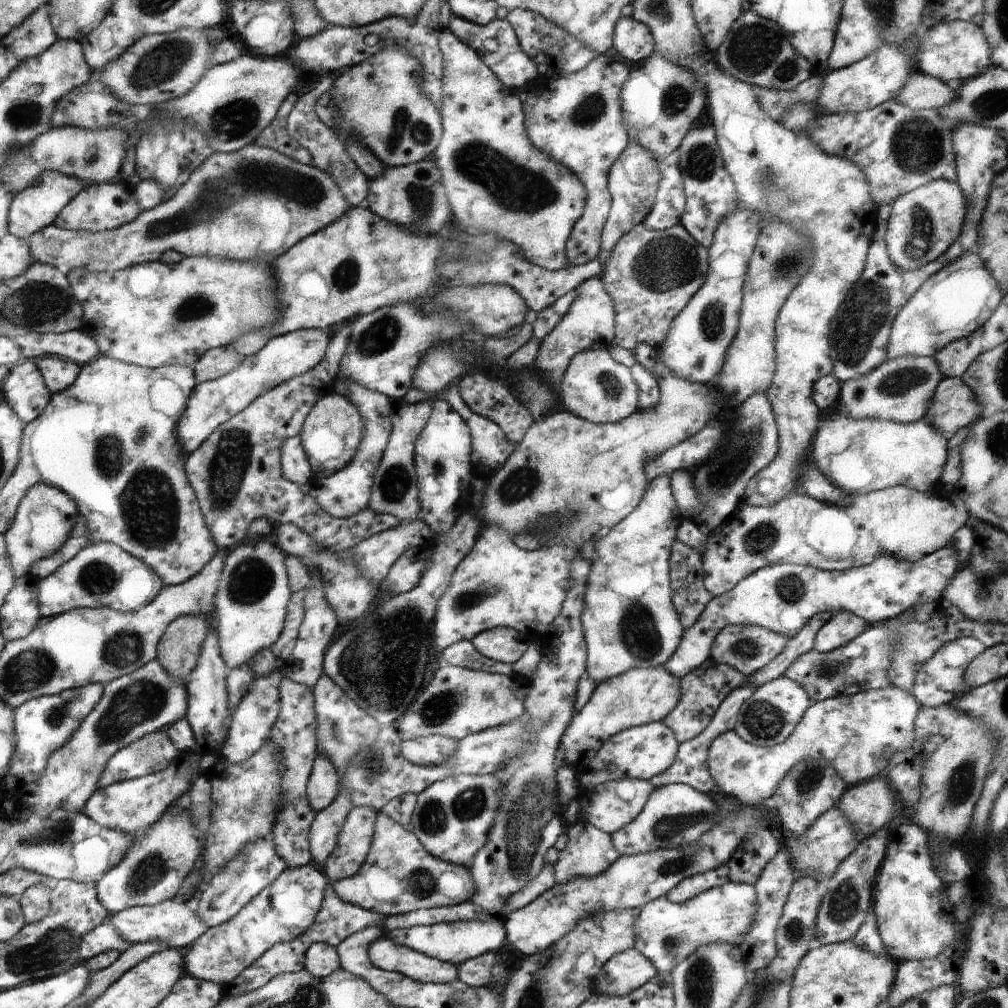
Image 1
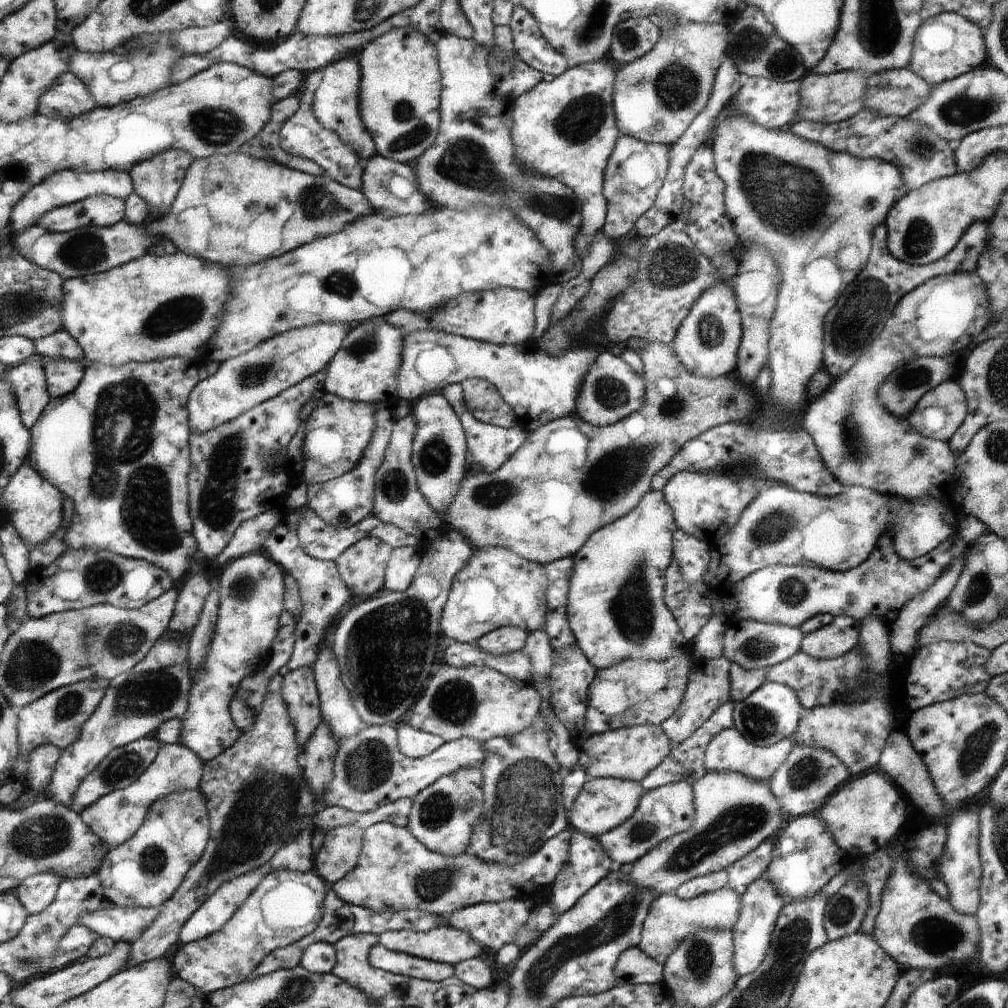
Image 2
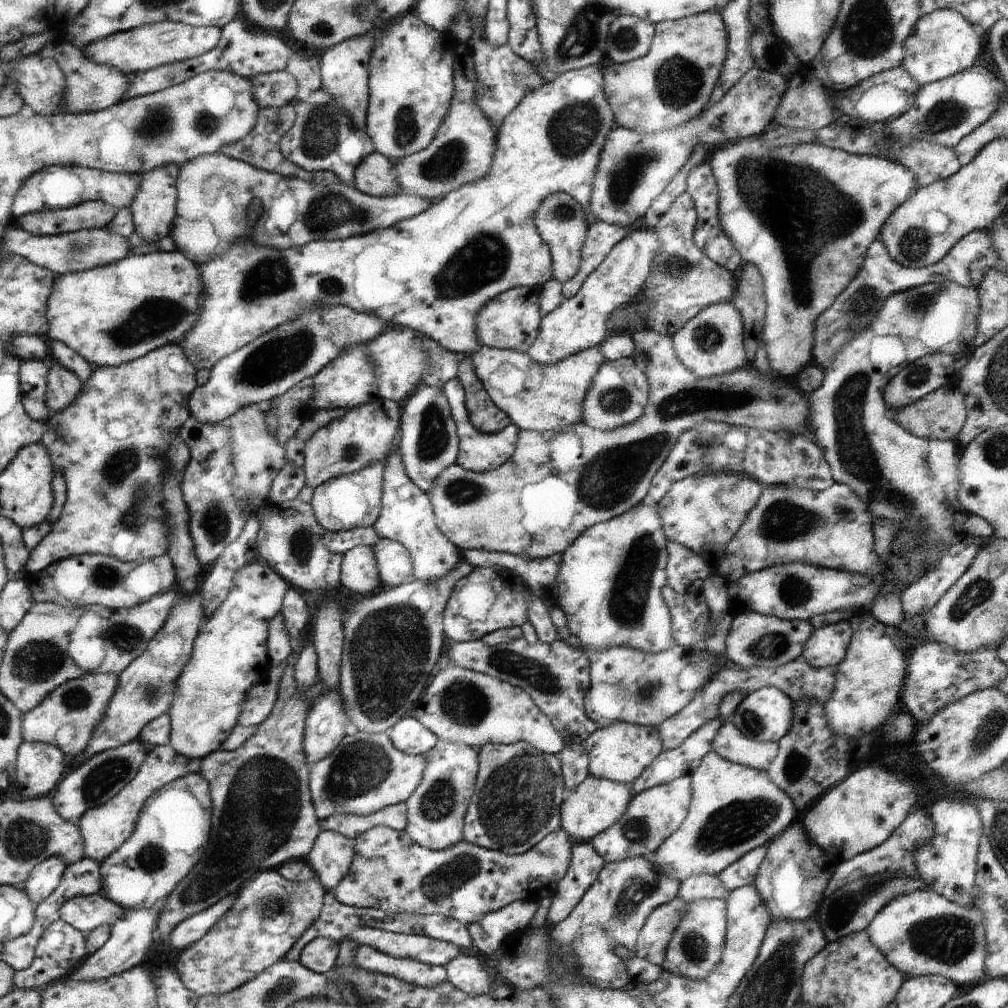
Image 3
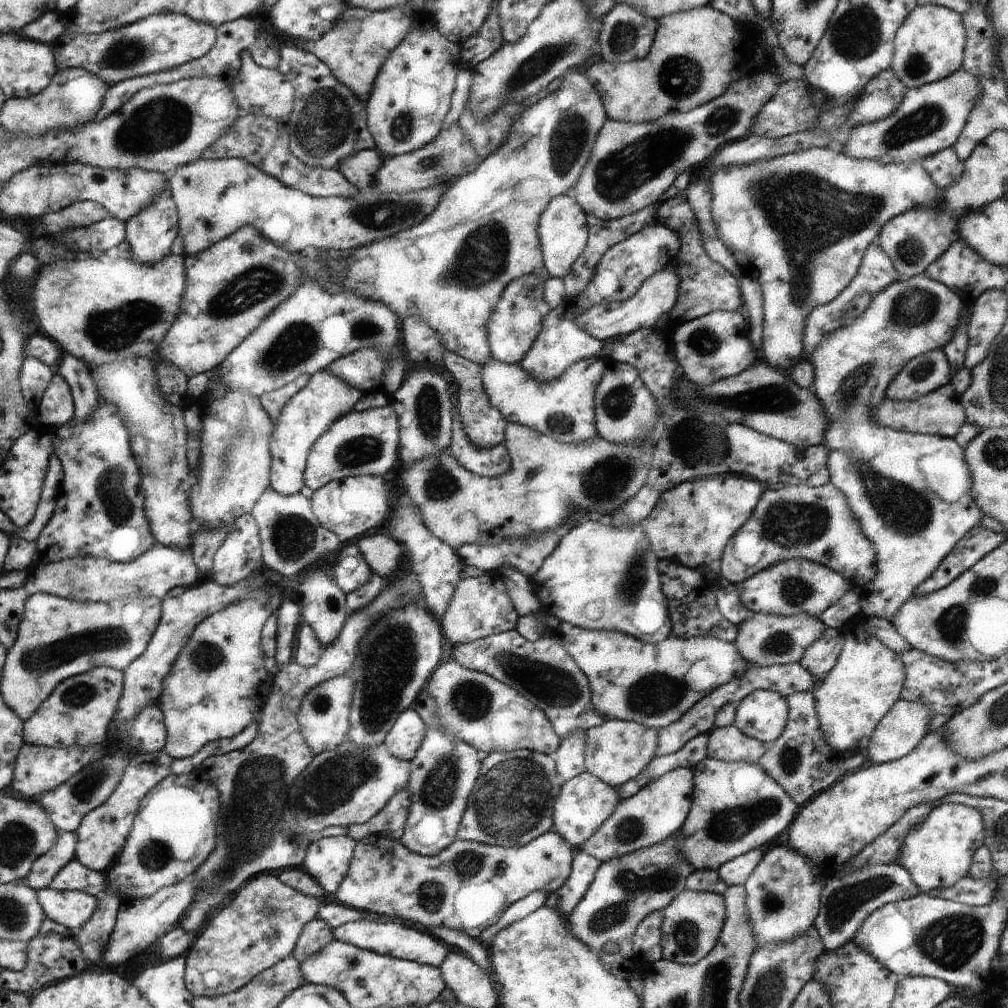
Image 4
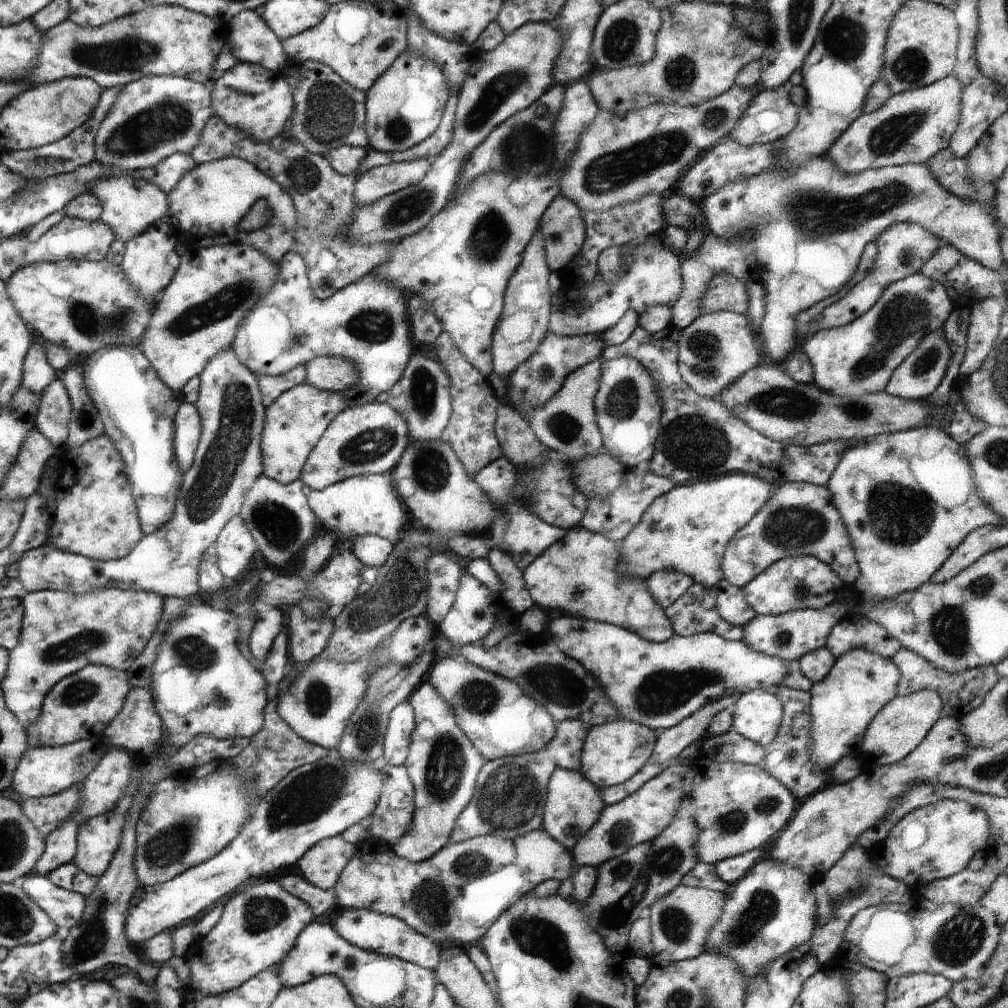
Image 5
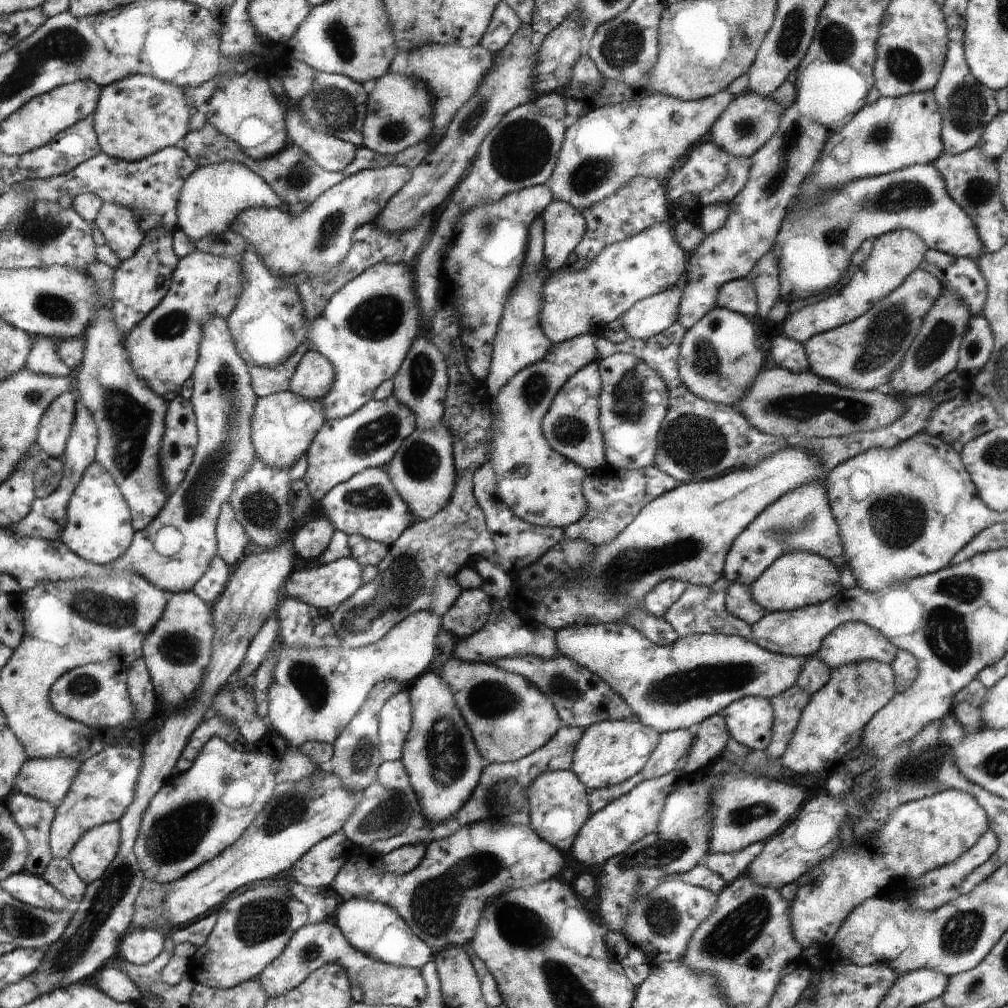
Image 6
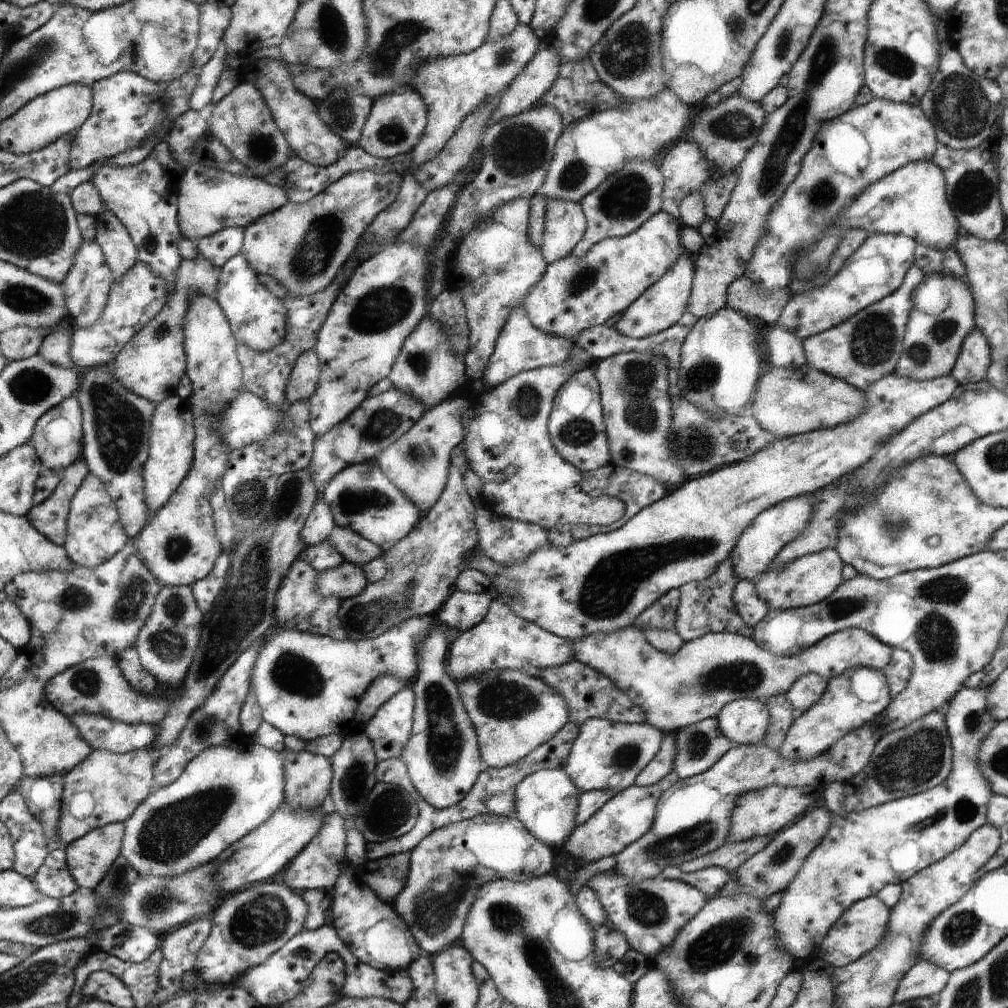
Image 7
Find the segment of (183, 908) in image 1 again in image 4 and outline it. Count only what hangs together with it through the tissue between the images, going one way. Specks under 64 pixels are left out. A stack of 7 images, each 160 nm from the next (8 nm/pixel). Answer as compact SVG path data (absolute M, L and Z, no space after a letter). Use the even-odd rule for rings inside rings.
M52 888L39 891L39 899L48 917L76 932L95 916L101 901L96 895L84 891Z

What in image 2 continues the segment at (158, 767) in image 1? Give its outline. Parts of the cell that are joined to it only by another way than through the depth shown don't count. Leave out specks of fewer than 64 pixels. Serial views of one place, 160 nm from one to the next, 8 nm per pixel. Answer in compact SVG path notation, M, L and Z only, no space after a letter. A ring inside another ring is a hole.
M151 735L131 742L130 745L114 749L108 755L108 758L106 758L104 762L101 762L101 764L96 767L96 770L88 775L88 778L85 778L85 781L76 794L73 808L79 811L86 810L101 798L123 789L128 785L134 784L139 780L139 777L154 764L155 758L158 757L159 750L162 749L162 746L164 746L164 744L162 744L156 736Z

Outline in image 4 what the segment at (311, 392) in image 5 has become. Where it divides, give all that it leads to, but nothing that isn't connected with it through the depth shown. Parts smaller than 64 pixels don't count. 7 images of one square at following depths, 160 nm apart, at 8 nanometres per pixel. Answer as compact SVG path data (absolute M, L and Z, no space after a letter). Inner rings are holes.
M320 371L311 376L311 380L283 408L283 413L274 423L274 435L271 437L271 486L284 496L300 493L306 484L307 458L315 442L331 428L338 418L353 410L364 394L359 387L352 386L330 371Z

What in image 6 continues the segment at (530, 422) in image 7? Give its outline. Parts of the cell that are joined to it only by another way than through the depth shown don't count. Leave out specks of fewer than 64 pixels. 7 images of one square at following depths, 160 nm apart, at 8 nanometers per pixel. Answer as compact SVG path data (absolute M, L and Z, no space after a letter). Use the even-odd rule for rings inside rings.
M590 334L554 344L542 361L519 370L492 399L494 442L489 449L492 456L488 463L494 466L496 496L530 524L566 529L588 513L588 502L583 495L586 470L548 444L541 422L566 380L596 360L596 349L594 336Z

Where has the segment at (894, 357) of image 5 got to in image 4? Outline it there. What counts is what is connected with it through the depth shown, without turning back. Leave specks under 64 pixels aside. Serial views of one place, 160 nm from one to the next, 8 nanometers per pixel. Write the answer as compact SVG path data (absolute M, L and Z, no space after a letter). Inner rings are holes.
M924 274L898 280L888 285L882 293L873 296L866 310L854 322L830 333L809 358L815 367L815 382L811 390L823 402L832 418L832 426L828 428L824 442L831 452L830 483L847 495L851 509L855 511L862 529L878 552L878 576L866 584L865 592L859 596L860 611L868 617L886 619L891 623L900 608L915 594L918 586L932 576L968 532L980 526L984 517L978 504L960 504L970 502L968 494L971 490L968 488L971 488L973 480L971 469L964 462L965 454L962 454L962 448L958 452L959 444L952 437L901 432L873 424L875 406L885 399L888 385L902 367L919 354L934 348L942 349L946 342L950 342L961 323L960 316L970 312L970 308L968 311L964 308L960 297L944 282L929 279ZM936 322L942 322L944 326L938 328L942 340L932 340L932 336L928 336L930 326ZM882 344L902 351L900 364L890 368L878 368L874 364L874 350L878 350Z

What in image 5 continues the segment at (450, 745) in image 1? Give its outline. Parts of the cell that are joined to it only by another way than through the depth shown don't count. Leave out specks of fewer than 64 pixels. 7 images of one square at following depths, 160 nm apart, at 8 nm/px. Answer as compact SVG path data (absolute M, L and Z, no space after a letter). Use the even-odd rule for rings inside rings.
M410 702L395 706L387 724L384 760L391 765L404 765L409 753L412 733L416 728L415 714Z

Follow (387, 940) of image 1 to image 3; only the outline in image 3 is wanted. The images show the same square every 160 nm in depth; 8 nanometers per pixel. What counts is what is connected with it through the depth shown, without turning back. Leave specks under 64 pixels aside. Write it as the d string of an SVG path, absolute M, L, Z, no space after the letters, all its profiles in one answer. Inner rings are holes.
M368 945L356 948L354 964L355 968L360 967L371 973L393 976L408 984L423 987L436 987L447 980L447 969L443 966L393 957Z

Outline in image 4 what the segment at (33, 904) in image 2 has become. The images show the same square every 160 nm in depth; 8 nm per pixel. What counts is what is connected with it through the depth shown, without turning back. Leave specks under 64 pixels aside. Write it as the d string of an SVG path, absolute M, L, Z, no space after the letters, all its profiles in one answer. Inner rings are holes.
M60 831L58 842L54 848L35 862L35 868L28 877L29 885L37 891L50 889L62 869L70 865L76 858L78 841L77 833Z

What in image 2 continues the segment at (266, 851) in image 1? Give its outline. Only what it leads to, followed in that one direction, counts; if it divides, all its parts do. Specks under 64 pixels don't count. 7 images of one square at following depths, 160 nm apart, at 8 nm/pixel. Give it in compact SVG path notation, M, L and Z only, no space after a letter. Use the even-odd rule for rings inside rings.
M270 863L260 865L259 869L224 883L222 888L208 898L206 906L200 905L200 914L196 914L196 918L184 926L184 934L179 934L180 942L199 941L222 929L271 870Z

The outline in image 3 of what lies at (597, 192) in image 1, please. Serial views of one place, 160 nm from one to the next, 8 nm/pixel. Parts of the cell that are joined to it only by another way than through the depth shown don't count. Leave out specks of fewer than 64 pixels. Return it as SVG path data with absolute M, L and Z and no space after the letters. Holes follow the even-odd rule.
M587 66L582 70L569 70L566 74L561 74L555 81L544 83L540 88L528 92L520 102L518 108L506 118L502 128L498 130L495 142L495 156L492 159L491 169L482 180L471 182L462 186L458 190L448 193L442 200L433 201L430 208L426 209L416 217L407 218L387 229L376 229L371 233L359 234L348 237L344 240L317 240L311 241L301 247L290 247L289 249L277 249L275 246L264 246L262 242L256 244L252 240L246 240L242 245L234 245L226 254L216 255L208 262L198 264L202 274L203 285L207 288L206 298L203 302L199 320L187 332L187 336L178 343L183 347L184 354L195 365L195 369L211 370L216 364L229 354L242 349L249 342L255 341L260 335L270 333L271 330L278 329L285 322L300 318L308 311L318 312L322 307L334 305L344 305L364 313L372 313L380 320L389 322L390 326L399 329L410 328L424 336L435 340L443 349L466 355L474 353L480 348L480 344L475 335L475 316L478 311L495 296L514 287L538 287L554 278L554 263L551 259L551 249L542 239L538 227L535 225L535 213L542 202L552 193L566 193L575 198L586 211L588 224L592 224L597 219L591 211L591 194L596 171L599 167L602 149L606 142L606 137L610 129L616 127L614 111L607 101L606 89L603 86L603 71L599 66Z

